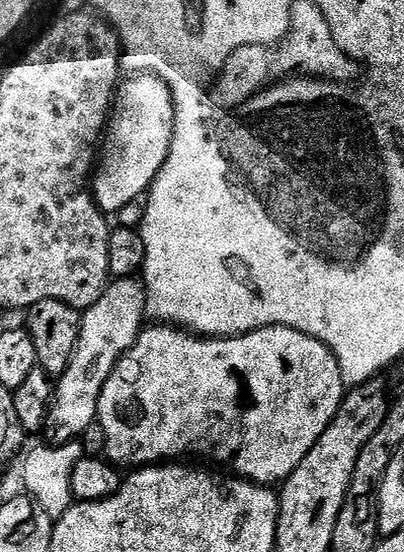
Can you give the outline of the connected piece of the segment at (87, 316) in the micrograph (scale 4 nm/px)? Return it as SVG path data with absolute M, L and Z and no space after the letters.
M121 276L113 279L108 289L94 302L94 306L83 309L80 318L78 346L70 358L70 366L56 380L56 397L48 412L46 436L53 445L65 444L83 437L91 424L97 423L98 402L106 378L114 366L134 346L146 324L148 294L143 279L136 276Z

